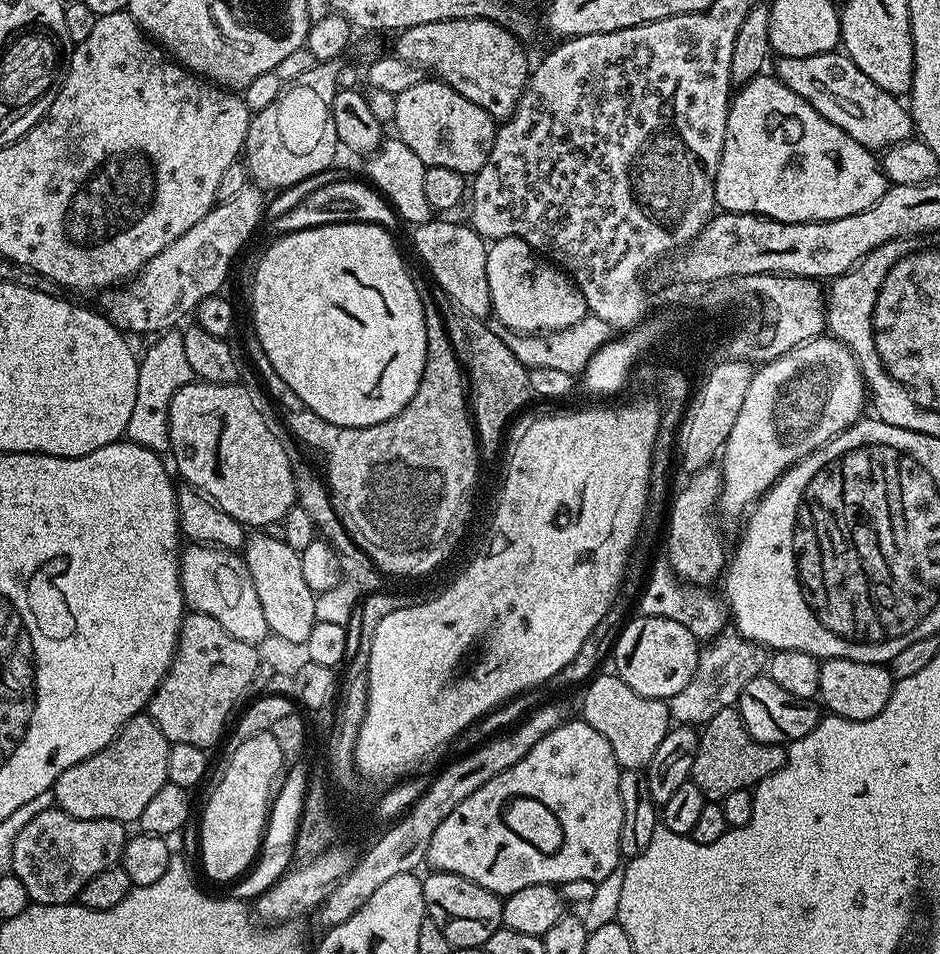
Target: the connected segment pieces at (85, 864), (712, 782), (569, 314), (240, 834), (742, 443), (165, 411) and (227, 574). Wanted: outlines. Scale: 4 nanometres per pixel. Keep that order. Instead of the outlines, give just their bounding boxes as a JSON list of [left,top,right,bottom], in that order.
[[11,808,129,904],[691,707,786,802],[486,238,589,334],[200,732,280,880],[718,335,866,516],[125,327,193,454],[180,543,269,646]]

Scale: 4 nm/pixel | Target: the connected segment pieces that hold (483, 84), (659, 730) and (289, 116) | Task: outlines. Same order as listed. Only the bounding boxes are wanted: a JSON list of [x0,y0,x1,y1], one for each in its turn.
[[395,18,530,122],[580,674,670,770],[242,60,341,190]]

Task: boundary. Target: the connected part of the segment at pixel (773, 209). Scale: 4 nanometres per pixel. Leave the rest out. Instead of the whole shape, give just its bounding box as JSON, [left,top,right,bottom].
[716,75,890,222]

